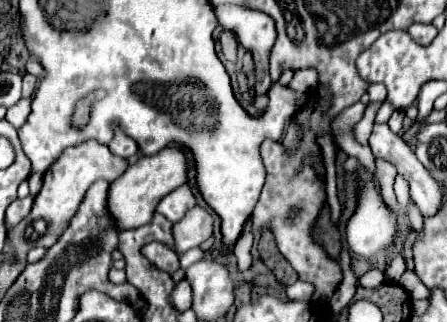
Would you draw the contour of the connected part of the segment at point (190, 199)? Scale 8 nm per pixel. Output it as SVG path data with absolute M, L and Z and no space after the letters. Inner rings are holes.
M180 186L160 200L160 204L156 206L156 212L166 216L170 222L180 222L180 218L184 218L184 214L194 206L196 206L196 196L192 188Z

